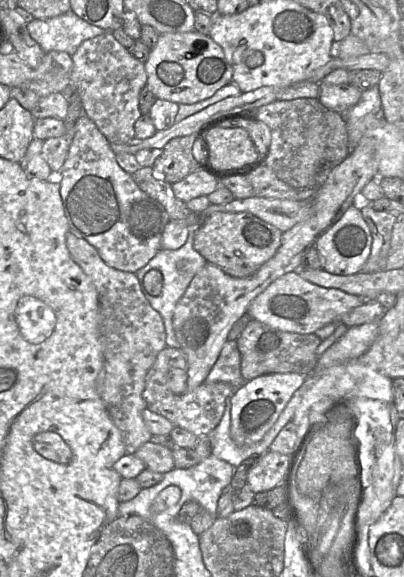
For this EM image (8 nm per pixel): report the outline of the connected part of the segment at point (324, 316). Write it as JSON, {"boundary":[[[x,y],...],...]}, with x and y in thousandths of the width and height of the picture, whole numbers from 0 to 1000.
{"boundary":[[[713,471],[681,487],[676,487],[649,508],[644,508],[616,529],[611,544],[624,551],[631,553],[641,558],[656,560],[676,568],[698,572],[698,574],[710,574],[710,575],[725,575],[725,577],[743,577],[743,579],[767,579],[767,577],[780,577],[787,570],[802,567],[804,563],[824,558],[844,558],[844,549],[866,541],[871,536],[879,532],[886,532],[896,529],[906,520],[921,520],[921,518],[901,518],[896,515],[861,510],[847,503],[829,501],[829,499],[802,499],[787,494],[780,494],[755,484],[750,484],[738,473],[733,471]]]}

